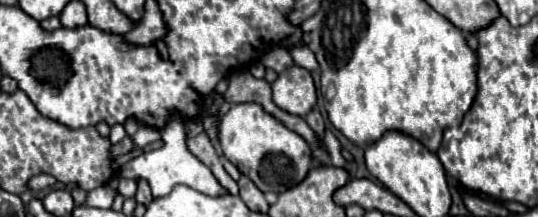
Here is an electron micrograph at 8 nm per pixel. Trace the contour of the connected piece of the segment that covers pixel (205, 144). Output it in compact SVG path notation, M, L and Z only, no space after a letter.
M201 132L201 134L197 134L197 136L191 136L191 138L187 140L187 146L189 146L189 150L213 172L213 176L221 182L221 186L225 186L225 188L227 188L231 194L235 194L235 196L239 194L237 182L225 172L219 156L217 156L217 150L215 150L215 146L211 144L211 140L207 138L205 132Z

